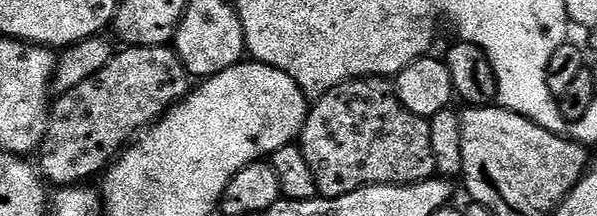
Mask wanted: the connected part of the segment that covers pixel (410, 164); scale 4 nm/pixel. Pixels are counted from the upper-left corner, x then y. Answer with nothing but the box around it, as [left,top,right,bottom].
[297,78,436,198]

